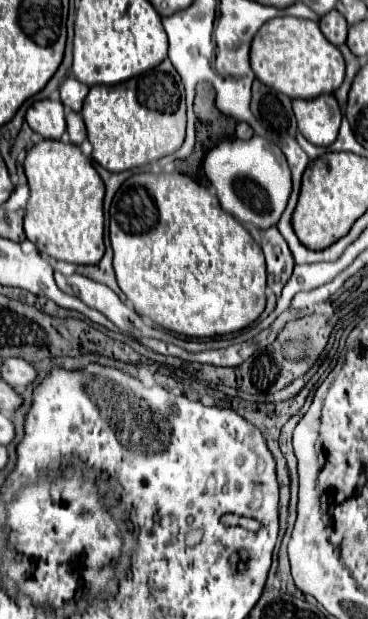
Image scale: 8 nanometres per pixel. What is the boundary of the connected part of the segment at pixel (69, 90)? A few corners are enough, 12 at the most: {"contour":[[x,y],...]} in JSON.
{"contour":[[69,76],[61,84],[61,102],[81,112],[89,88]]}

